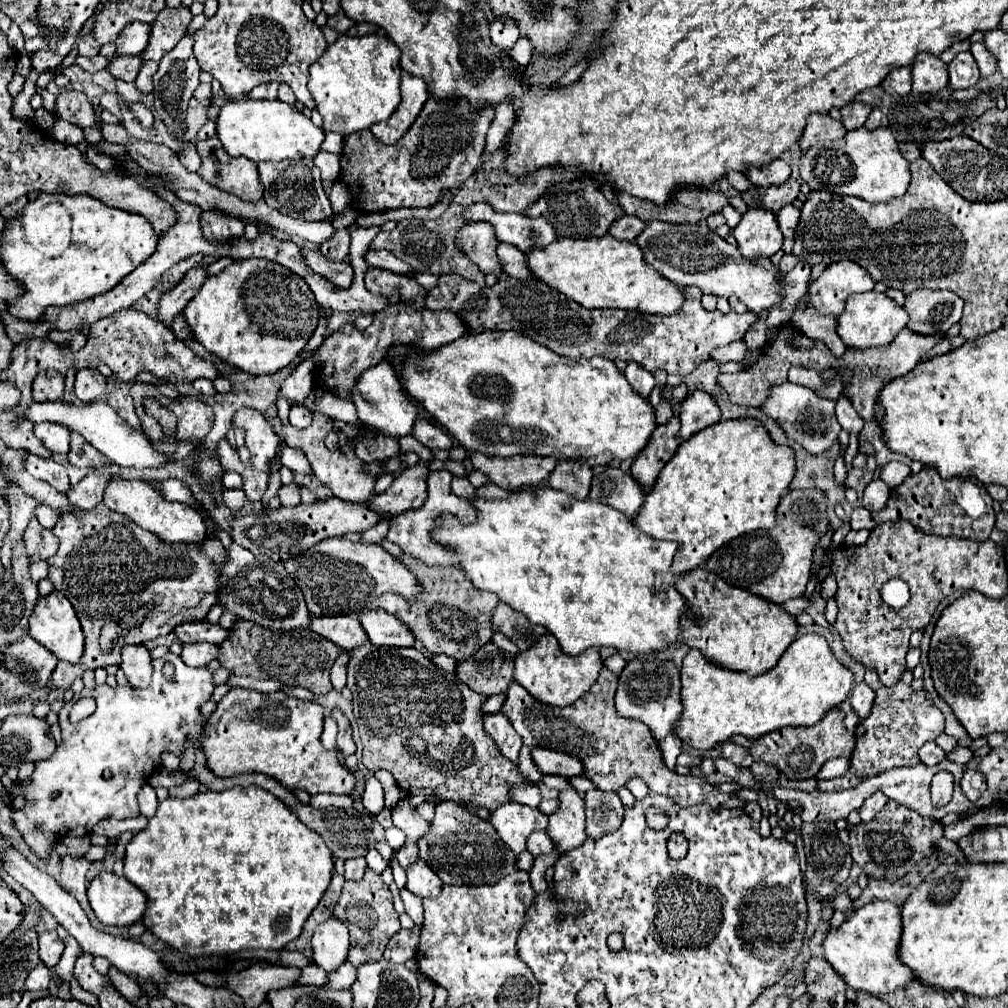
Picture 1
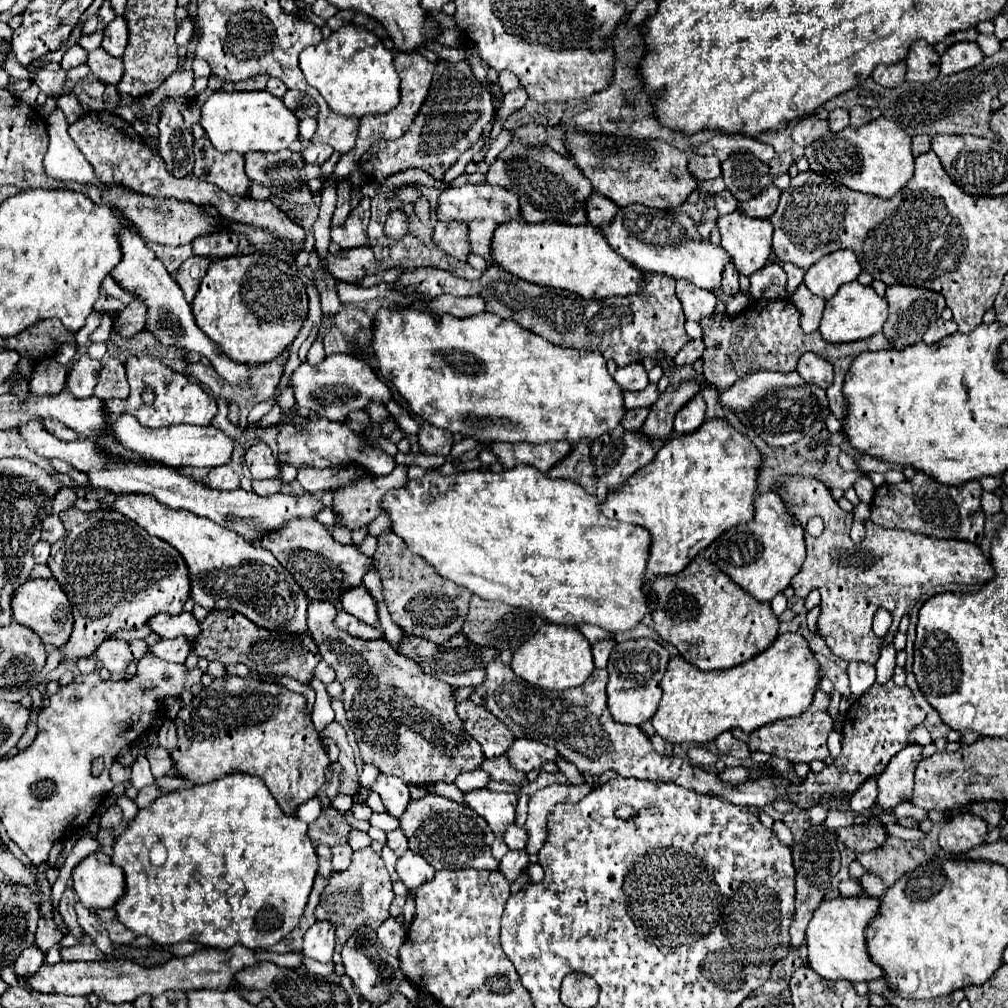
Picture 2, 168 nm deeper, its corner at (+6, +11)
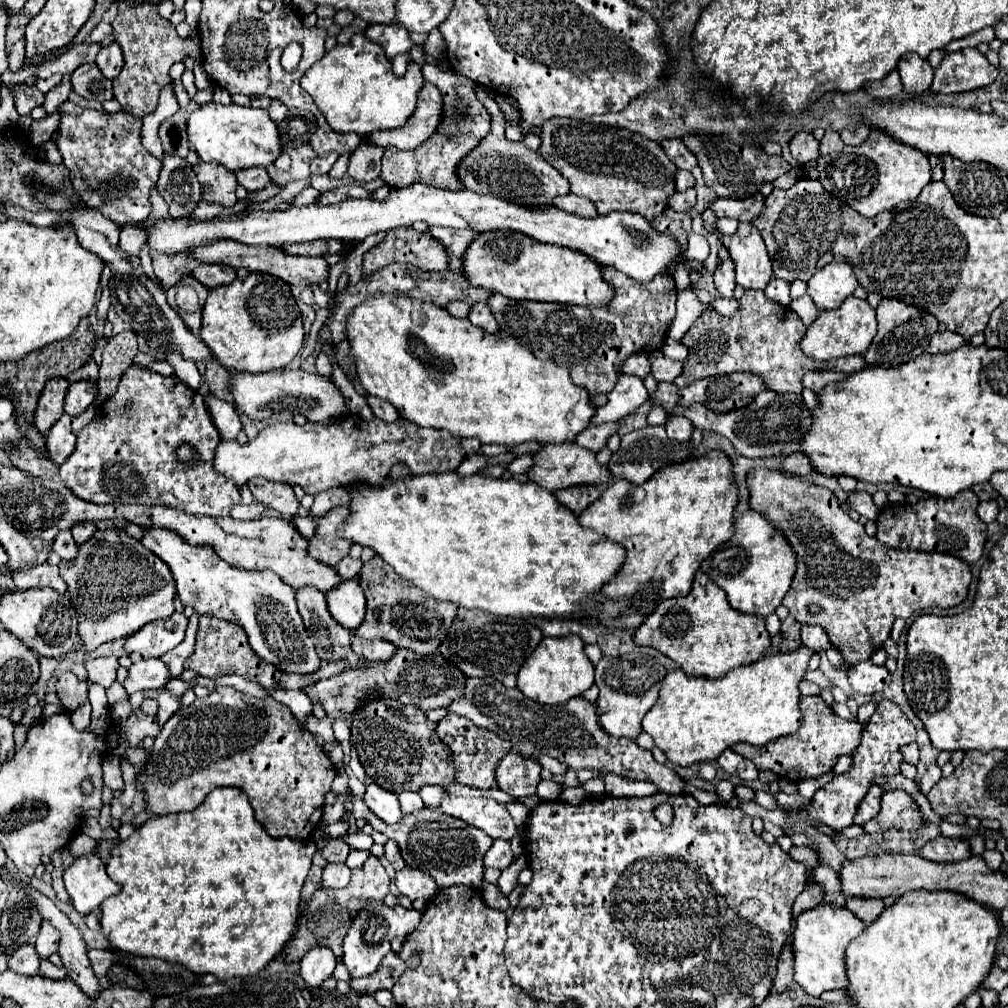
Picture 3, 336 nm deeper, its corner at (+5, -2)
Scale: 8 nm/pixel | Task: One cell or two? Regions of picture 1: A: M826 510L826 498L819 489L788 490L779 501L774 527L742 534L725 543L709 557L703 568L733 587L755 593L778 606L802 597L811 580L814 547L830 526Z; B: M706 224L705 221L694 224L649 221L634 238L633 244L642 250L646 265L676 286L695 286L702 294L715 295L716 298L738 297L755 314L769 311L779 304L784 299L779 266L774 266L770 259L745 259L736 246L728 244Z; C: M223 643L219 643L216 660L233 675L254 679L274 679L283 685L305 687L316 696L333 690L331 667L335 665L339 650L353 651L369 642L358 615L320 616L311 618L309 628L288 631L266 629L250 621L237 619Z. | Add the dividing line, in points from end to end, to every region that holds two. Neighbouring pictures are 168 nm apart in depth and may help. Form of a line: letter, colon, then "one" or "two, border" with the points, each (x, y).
A: one
B: one
C: two, border (309, 628), (333, 642), (339, 649)

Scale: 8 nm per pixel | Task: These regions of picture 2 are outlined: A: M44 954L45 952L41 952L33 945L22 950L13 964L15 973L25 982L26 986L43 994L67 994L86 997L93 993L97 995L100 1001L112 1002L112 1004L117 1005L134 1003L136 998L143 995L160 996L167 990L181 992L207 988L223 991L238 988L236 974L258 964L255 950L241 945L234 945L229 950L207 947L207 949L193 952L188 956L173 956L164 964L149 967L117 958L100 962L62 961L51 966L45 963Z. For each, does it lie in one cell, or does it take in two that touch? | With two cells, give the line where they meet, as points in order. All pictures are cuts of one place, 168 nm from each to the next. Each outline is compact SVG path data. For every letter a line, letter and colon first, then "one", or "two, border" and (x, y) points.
A: two, border (44, 962), (35, 973), (29, 974), (23, 980)

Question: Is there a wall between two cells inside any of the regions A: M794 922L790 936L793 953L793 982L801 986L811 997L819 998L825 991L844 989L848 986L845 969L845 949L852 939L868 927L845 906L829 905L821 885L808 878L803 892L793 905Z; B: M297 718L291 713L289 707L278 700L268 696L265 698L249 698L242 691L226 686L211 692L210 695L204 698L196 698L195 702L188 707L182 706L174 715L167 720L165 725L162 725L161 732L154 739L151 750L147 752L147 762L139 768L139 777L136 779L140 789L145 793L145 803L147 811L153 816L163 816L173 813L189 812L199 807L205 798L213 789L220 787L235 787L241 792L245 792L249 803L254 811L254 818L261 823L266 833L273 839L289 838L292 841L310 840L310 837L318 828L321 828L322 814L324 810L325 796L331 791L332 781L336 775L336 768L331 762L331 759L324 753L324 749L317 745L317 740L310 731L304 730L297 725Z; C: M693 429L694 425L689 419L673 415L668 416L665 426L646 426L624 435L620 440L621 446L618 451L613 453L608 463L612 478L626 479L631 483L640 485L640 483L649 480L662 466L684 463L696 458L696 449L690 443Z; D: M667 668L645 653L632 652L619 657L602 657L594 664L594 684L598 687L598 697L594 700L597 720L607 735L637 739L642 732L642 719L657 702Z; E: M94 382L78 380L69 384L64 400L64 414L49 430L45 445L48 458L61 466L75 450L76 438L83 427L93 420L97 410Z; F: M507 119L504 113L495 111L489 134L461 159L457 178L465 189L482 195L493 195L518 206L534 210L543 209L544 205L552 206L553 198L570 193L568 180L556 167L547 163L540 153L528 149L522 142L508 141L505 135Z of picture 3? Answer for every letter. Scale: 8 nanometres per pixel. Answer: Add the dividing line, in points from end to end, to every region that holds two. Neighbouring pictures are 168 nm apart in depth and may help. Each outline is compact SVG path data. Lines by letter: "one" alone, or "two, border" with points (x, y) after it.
A: two, border (824, 902), (800, 912), (794, 918)
B: one
C: two, border (664, 426), (666, 433), (671, 438), (678, 441), (689, 441)
D: one
E: two, border (94, 403), (81, 414), (64, 414)
F: one

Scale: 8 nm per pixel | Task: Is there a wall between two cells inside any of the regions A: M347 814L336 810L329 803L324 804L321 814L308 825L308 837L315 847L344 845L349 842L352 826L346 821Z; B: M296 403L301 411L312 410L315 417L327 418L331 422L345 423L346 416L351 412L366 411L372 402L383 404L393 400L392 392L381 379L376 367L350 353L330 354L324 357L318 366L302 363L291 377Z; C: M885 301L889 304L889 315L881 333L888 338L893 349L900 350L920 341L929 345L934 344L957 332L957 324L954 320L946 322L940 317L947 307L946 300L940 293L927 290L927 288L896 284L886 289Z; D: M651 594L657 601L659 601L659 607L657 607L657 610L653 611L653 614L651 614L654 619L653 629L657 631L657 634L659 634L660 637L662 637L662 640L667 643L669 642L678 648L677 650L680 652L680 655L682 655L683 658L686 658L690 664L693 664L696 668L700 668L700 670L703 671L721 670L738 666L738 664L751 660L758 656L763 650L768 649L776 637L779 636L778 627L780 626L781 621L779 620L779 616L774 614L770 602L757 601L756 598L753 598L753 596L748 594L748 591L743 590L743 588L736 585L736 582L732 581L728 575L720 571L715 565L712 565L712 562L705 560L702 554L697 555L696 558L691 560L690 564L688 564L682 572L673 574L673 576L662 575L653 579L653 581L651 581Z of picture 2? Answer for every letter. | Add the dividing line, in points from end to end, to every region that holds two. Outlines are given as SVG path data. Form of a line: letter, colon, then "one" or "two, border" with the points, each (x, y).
A: one
B: one
C: two, border (940, 319), (933, 322), (924, 331), (923, 340)
D: one

